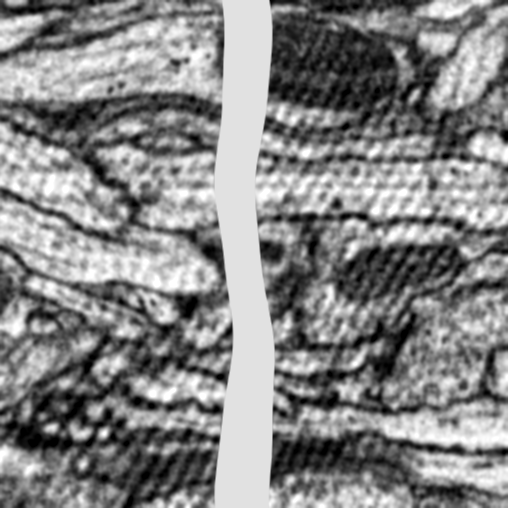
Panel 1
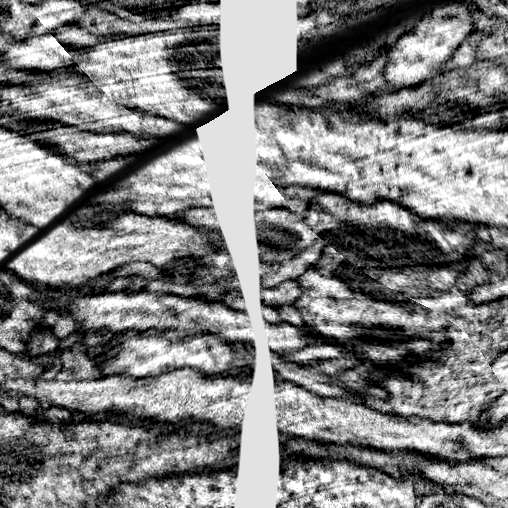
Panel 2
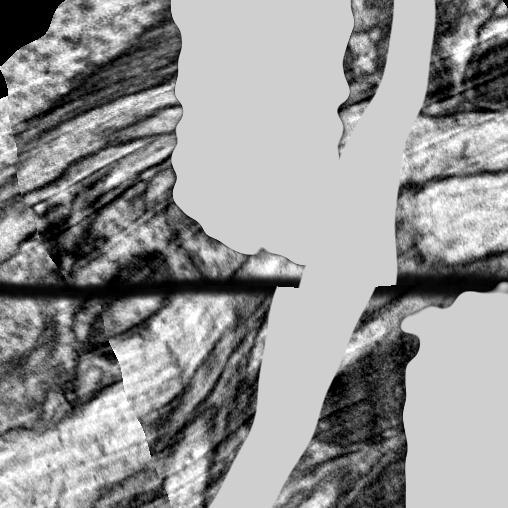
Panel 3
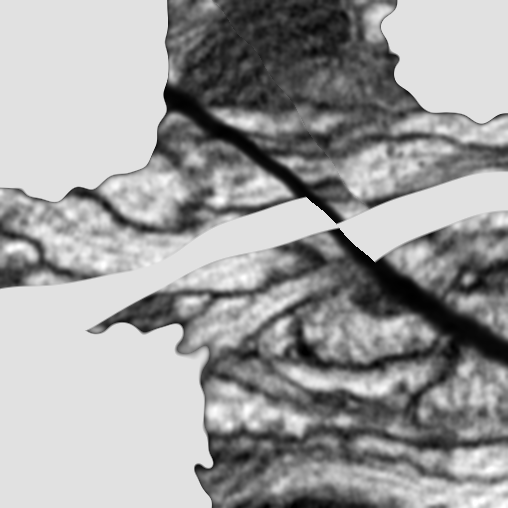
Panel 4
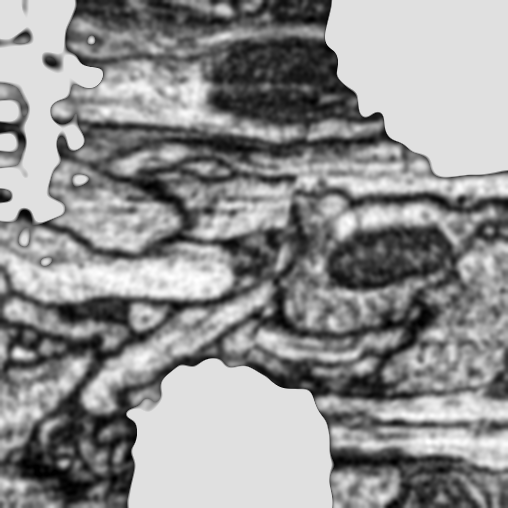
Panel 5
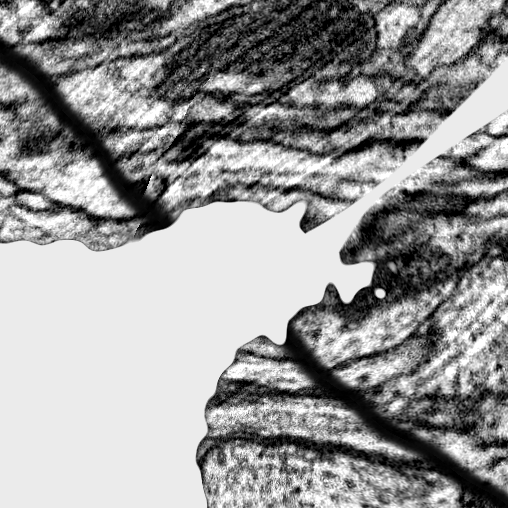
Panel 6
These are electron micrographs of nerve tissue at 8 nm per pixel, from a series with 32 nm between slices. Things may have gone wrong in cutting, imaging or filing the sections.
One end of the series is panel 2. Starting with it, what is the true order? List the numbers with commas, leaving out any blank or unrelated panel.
2, 3, 1, 5, 4, 6

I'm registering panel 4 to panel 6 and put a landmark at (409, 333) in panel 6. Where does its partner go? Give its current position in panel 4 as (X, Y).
(436, 337)

